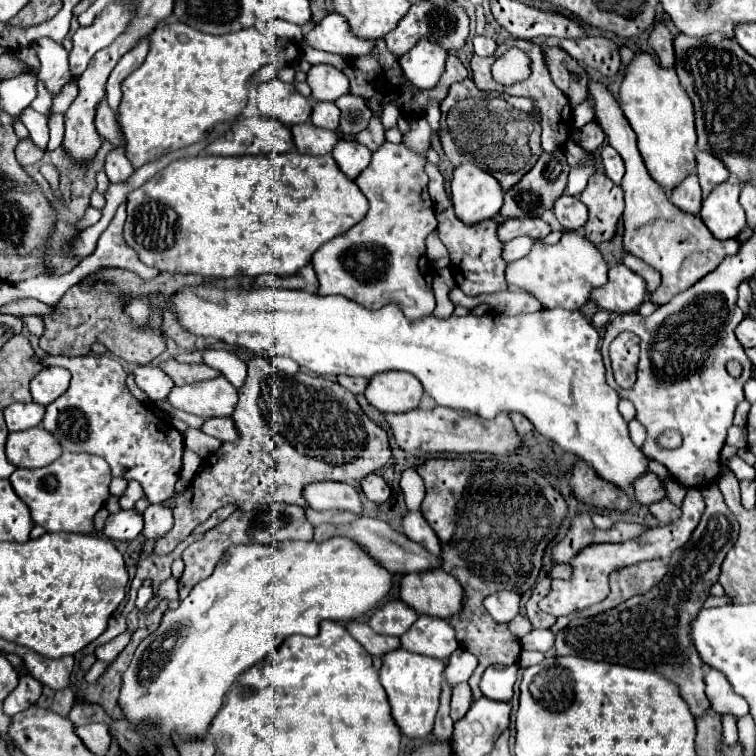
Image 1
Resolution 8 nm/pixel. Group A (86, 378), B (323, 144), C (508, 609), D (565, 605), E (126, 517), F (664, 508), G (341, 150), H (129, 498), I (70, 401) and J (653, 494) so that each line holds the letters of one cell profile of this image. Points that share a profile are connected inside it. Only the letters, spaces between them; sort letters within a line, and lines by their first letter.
A I
B
C
D
E
F
G
H
J

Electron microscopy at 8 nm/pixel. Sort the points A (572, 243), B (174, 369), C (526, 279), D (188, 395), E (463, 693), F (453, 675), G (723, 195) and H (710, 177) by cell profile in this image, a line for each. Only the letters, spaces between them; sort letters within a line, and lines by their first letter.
A C
B
D
E
F
G
H

